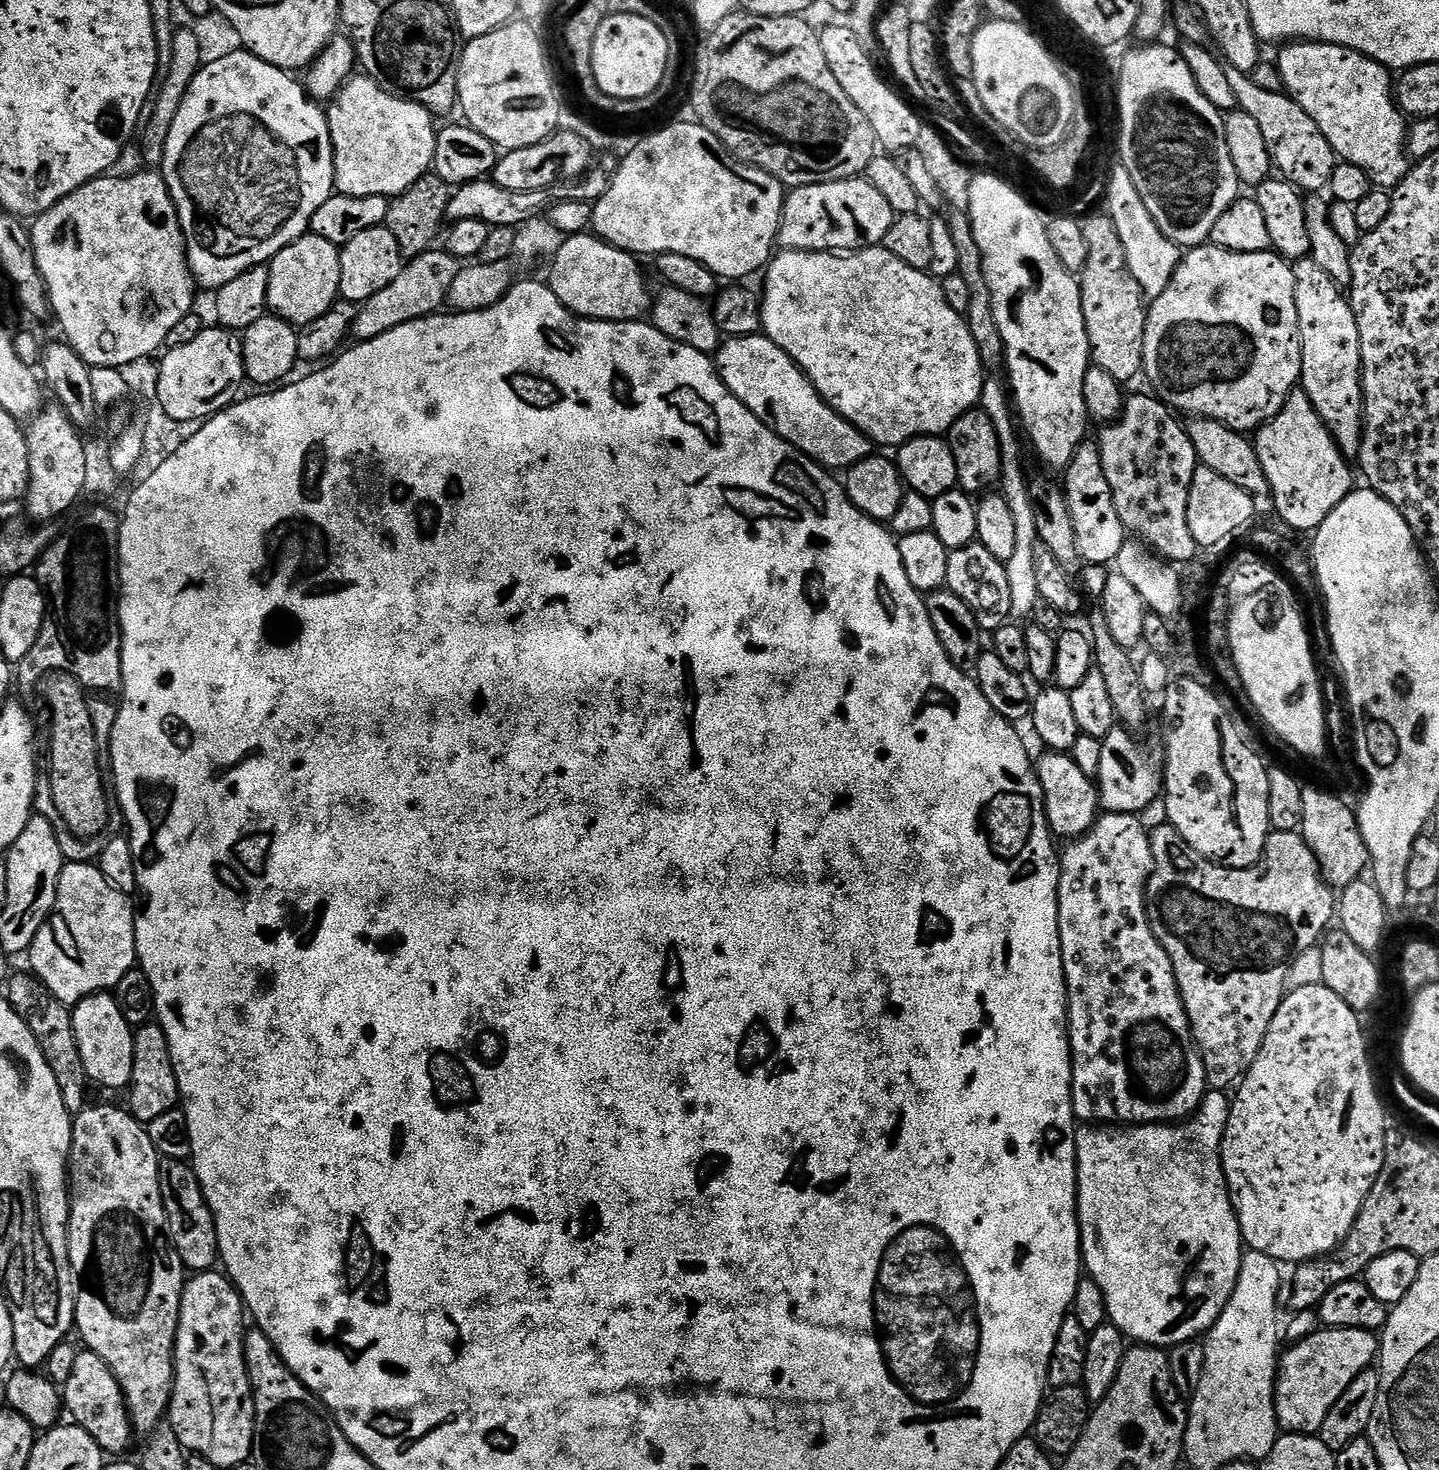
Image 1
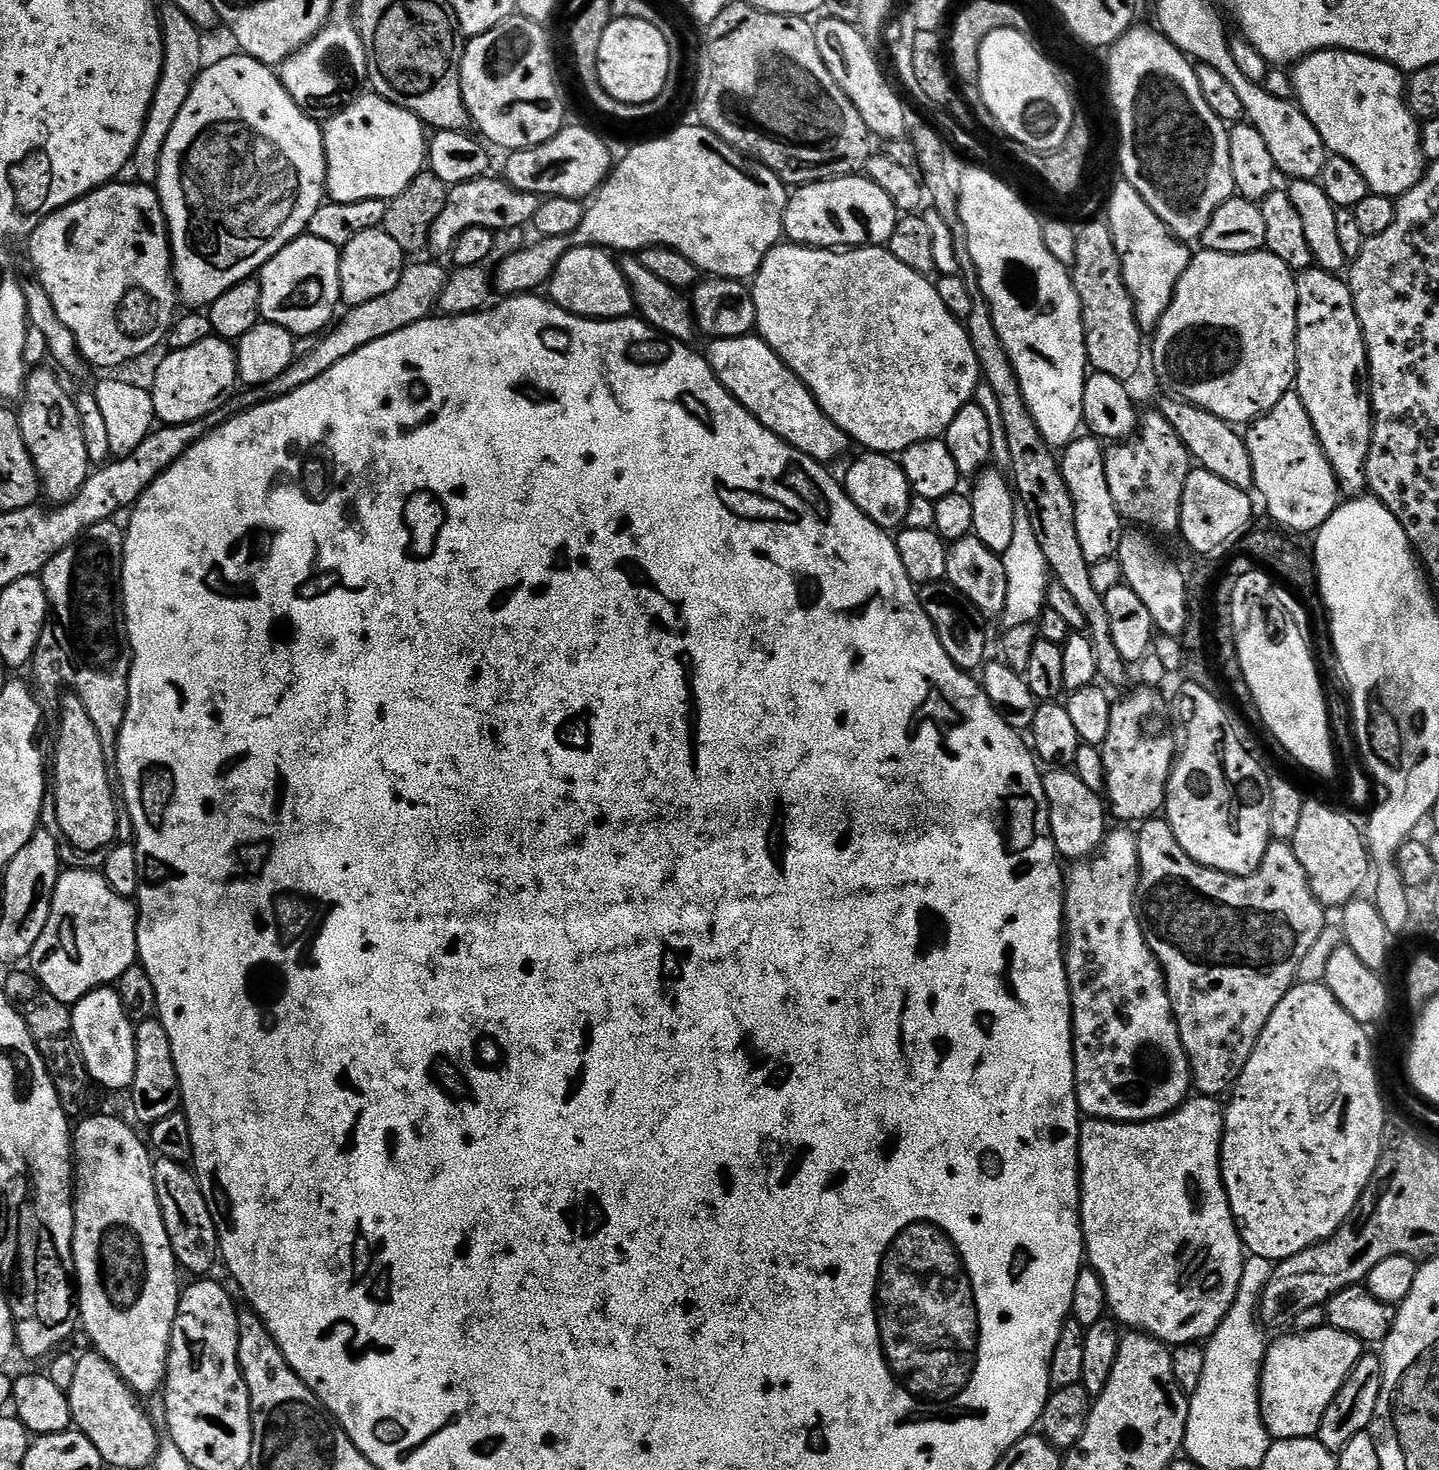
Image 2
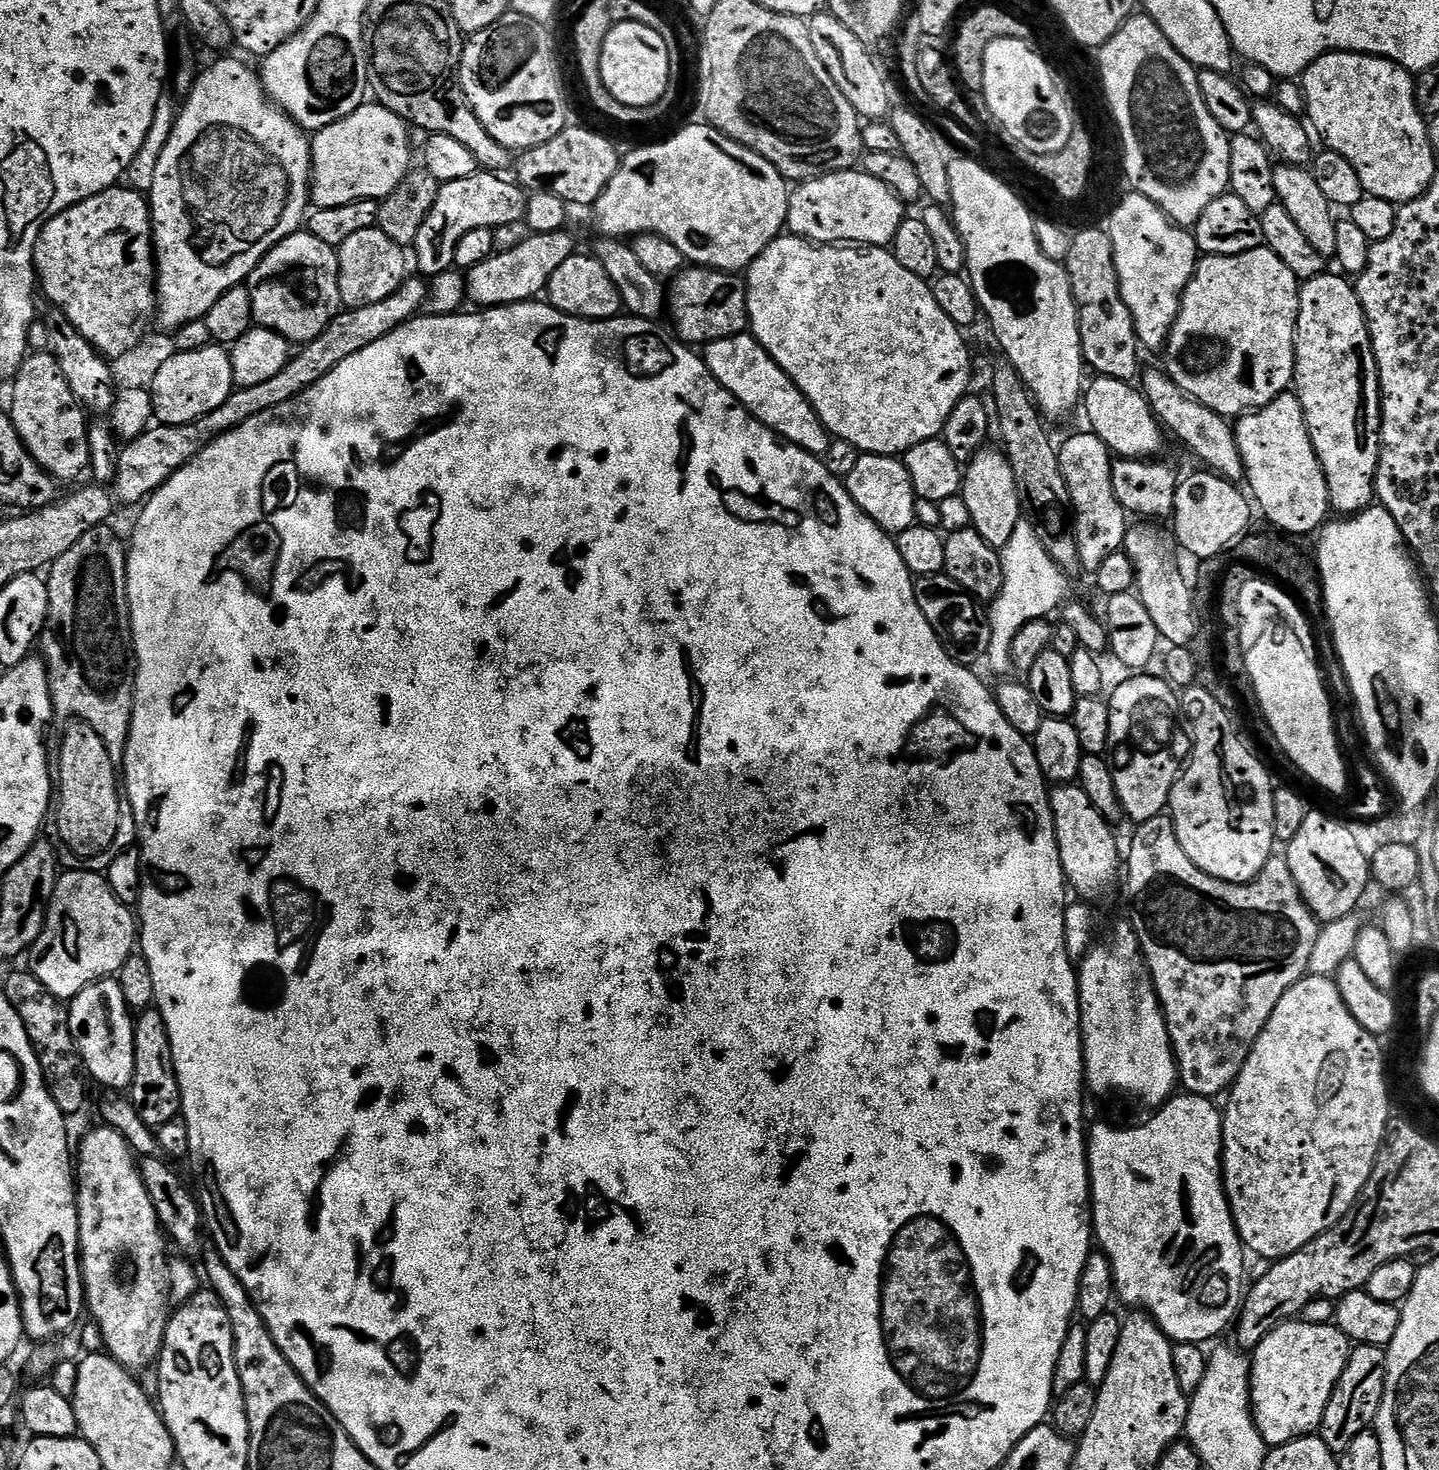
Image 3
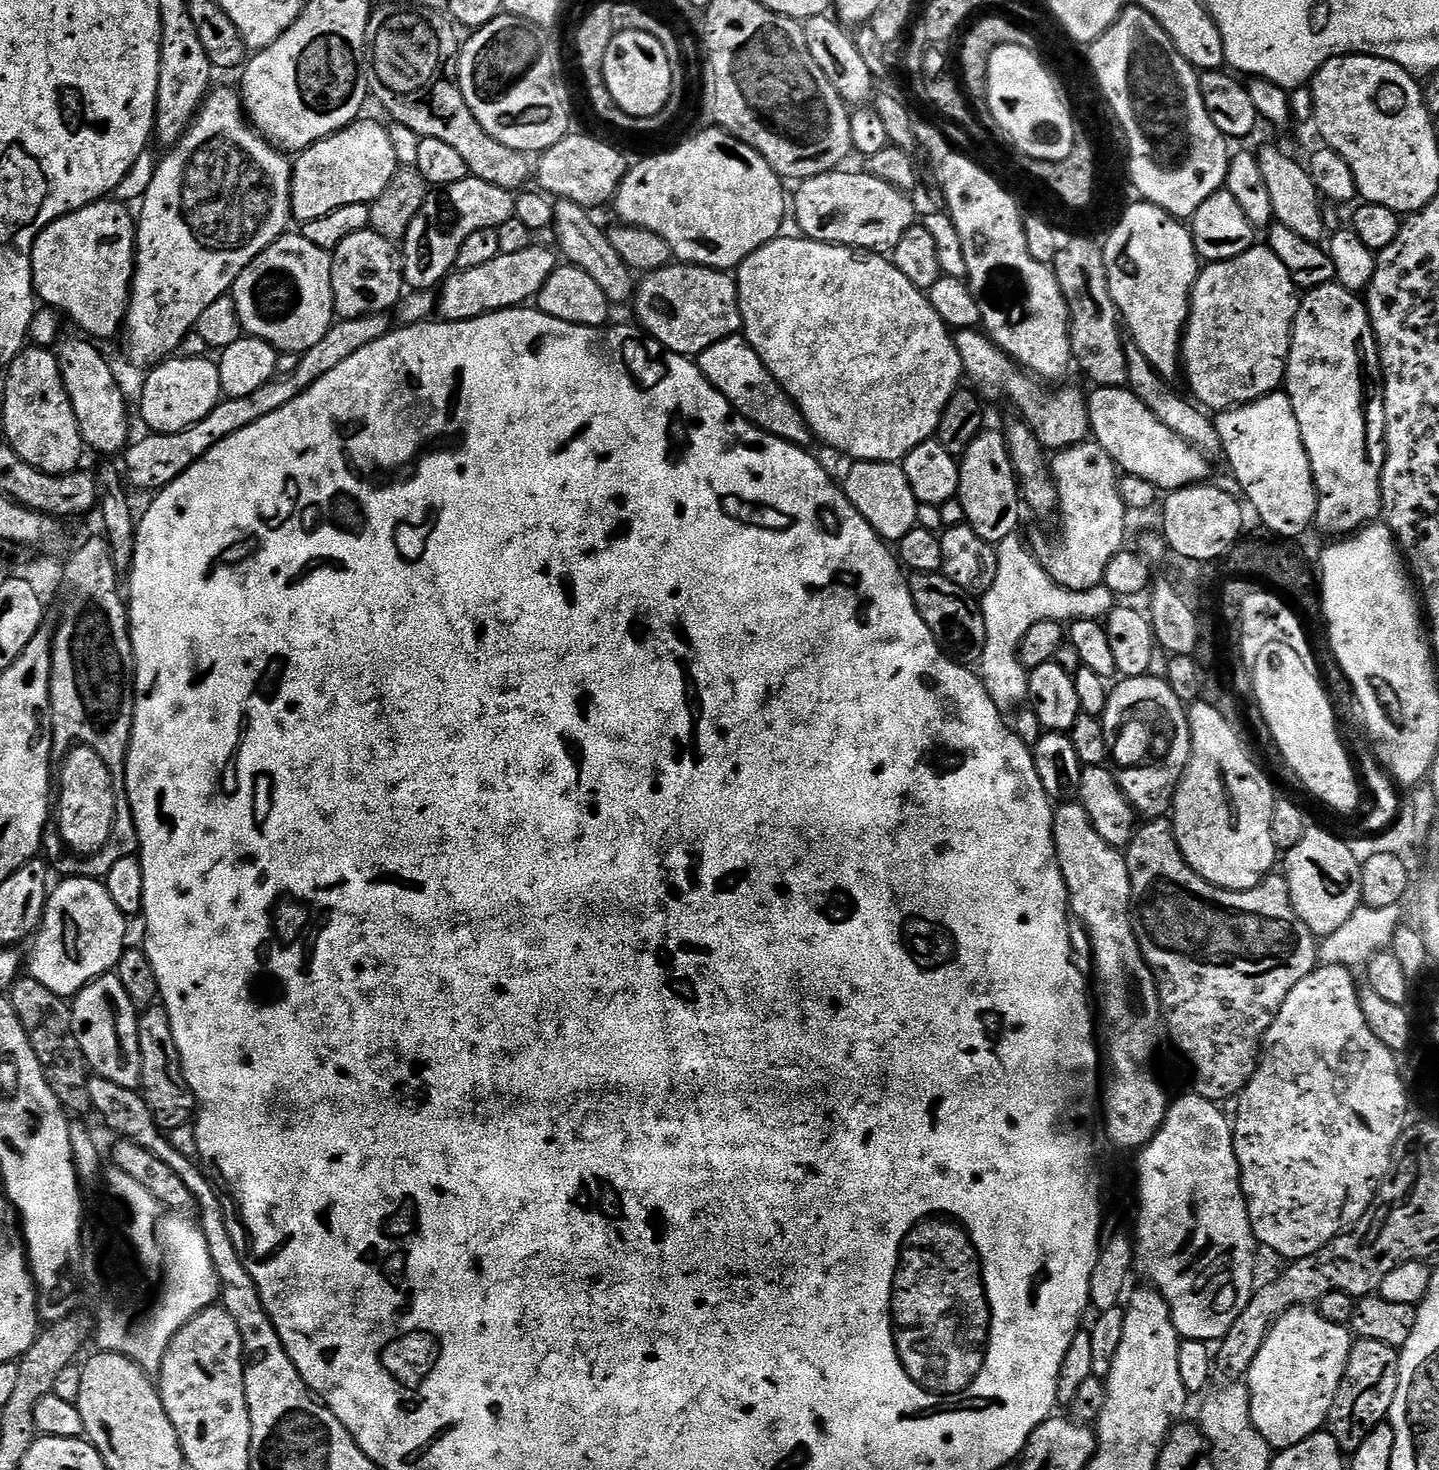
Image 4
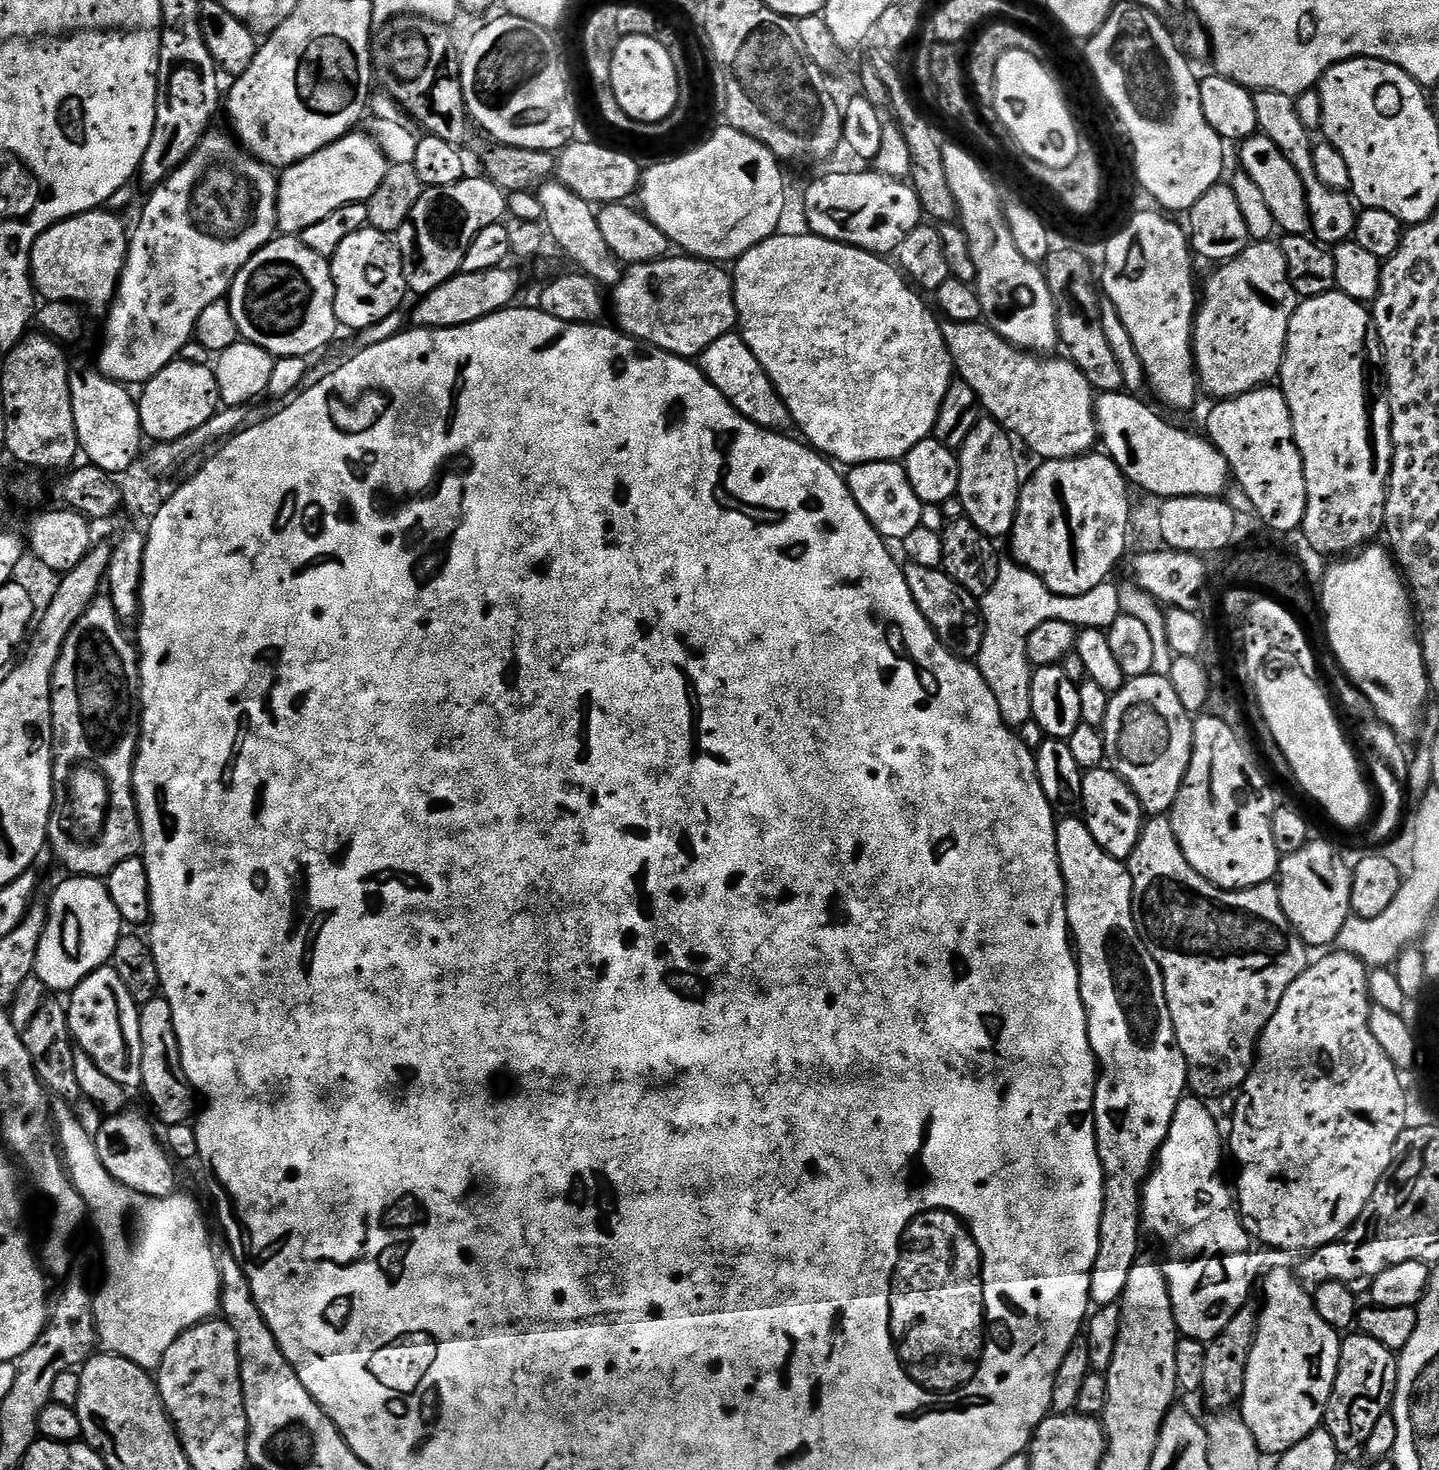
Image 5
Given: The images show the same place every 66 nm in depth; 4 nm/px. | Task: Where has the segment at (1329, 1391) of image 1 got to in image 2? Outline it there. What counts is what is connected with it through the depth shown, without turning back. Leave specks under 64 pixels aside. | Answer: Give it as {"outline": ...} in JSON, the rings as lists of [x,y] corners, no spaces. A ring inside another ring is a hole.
{"outline":[[[1325,1326],[1309,1332],[1297,1331],[1295,1335],[1284,1336],[1276,1341],[1273,1339],[1269,1343],[1268,1352],[1264,1356],[1264,1369],[1260,1371],[1260,1409],[1273,1441],[1306,1440],[1315,1437],[1320,1431],[1320,1423],[1326,1410],[1366,1352],[1363,1343],[1357,1342],[1350,1334],[1337,1328]]]}

